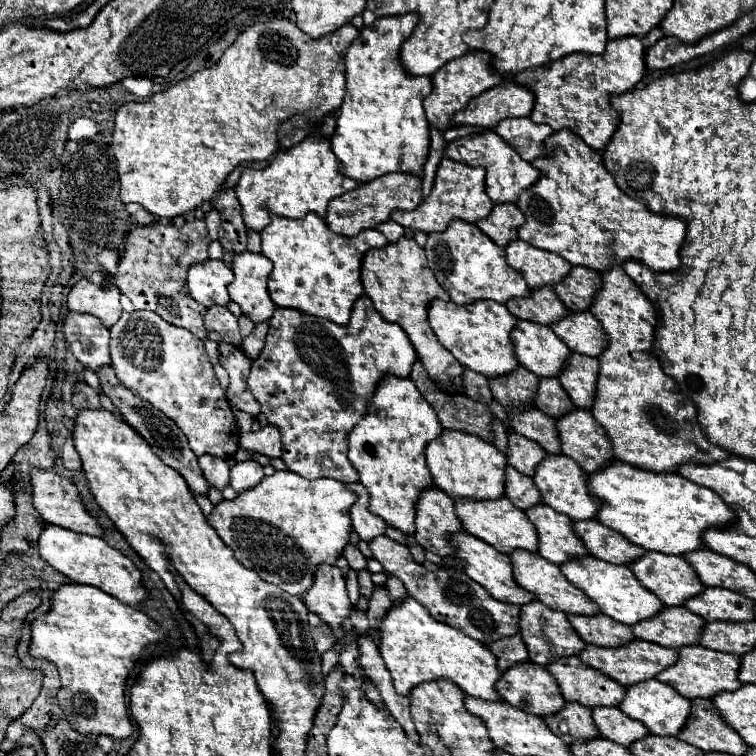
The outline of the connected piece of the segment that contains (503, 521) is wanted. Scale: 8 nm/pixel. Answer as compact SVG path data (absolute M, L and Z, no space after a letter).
M508 498L498 500L458 500L456 502L458 518L468 534L480 538L482 542L494 546L504 554L512 554L514 550L528 550L538 552L538 532L534 524L528 520L524 510L518 510Z

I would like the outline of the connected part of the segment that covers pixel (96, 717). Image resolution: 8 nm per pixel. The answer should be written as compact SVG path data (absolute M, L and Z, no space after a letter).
M64 584L52 596L52 608L48 614L42 614L32 622L32 656L44 656L58 666L62 692L58 692L58 704L66 714L66 720L72 728L90 738L110 736L110 738L130 738L132 736L132 722L126 708L126 680L134 670L136 662L140 662L142 652L148 644L164 642L164 630L148 618L144 612L116 600L114 596L102 592L100 588L84 586L84 584Z

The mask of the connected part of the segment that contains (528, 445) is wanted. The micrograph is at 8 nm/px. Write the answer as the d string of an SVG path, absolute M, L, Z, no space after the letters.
M516 432L508 436L508 464L514 466L518 472L534 476L534 470L544 456L546 450L542 450L542 446L536 444L534 440L528 440Z

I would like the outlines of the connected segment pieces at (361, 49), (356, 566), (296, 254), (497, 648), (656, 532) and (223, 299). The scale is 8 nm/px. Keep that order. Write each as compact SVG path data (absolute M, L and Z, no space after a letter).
M416 14L378 18L372 26L362 28L346 52L346 96L330 144L340 162L340 172L356 182L370 182L390 172L424 176L430 126L422 100L432 90L432 82L426 76L412 78L400 66L400 46L416 22Z
M348 544L346 546L346 550L344 550L344 558L348 560L348 564L350 564L350 568L358 574L360 570L368 570L368 560L362 556L362 552L358 550L358 548L354 548L352 544Z
M272 214L270 224L260 232L260 238L262 238L262 254L268 260L272 260L272 264L274 264L270 278L268 278L268 292L270 292L272 302L278 308L294 308L302 314L326 318L326 320L342 324L342 326L348 324L352 304L364 292L362 282L360 282L360 266L362 266L364 254L372 248L382 248L388 244L386 236L378 230L364 230L354 238L334 234L328 230L324 218L320 218L316 214L306 214L304 218L298 218L298 220Z
M520 634L512 636L512 638L502 638L494 644L488 646L492 650L492 654L498 658L498 668L500 672L506 672L508 668L512 668L514 664L524 664L530 662L528 658L528 648L524 646Z
M620 460L590 474L588 488L602 502L598 520L644 550L684 556L704 548L702 534L706 530L724 528L736 520L736 514L710 488L702 488L680 474L652 474Z
M206 260L188 270L188 290L190 296L202 306L226 306L230 302L228 284L232 282L234 272L224 260Z

